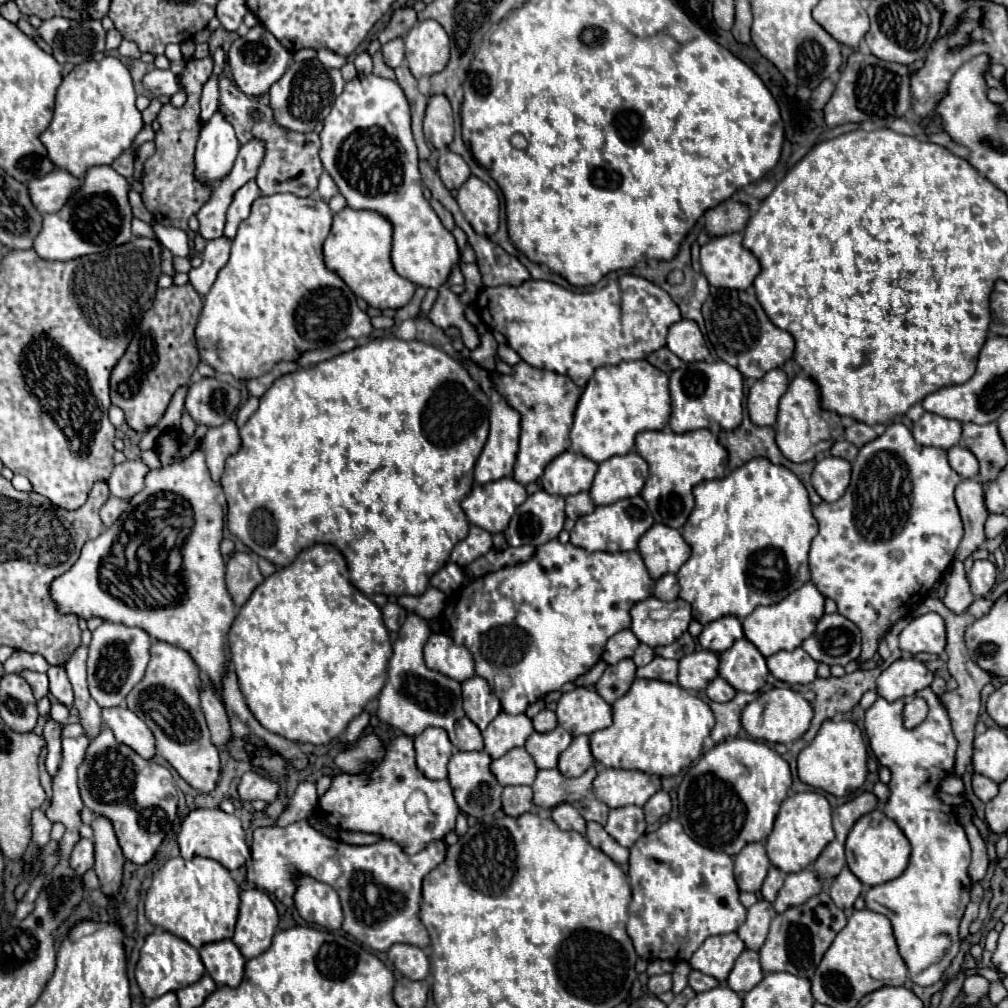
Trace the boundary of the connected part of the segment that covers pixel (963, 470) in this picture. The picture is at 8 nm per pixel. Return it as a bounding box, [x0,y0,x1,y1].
[949,447,979,477]

